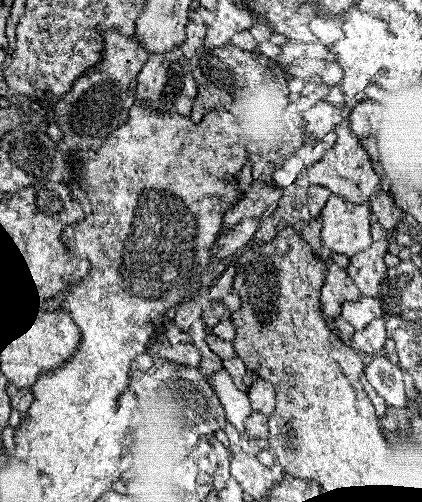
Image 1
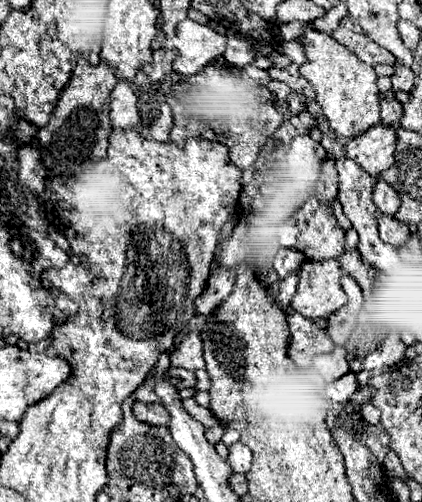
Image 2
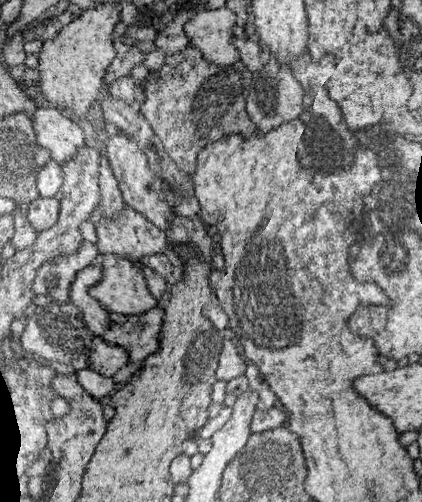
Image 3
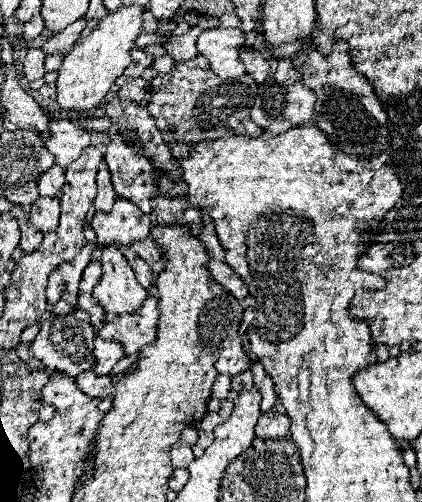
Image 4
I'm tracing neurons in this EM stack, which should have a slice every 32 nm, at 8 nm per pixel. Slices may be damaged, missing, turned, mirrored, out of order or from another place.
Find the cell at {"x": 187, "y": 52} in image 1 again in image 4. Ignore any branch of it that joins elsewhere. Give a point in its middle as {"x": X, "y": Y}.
{"x": 258, "y": 68}

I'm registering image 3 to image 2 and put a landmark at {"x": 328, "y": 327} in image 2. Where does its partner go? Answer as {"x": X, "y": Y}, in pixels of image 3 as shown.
{"x": 113, "y": 321}

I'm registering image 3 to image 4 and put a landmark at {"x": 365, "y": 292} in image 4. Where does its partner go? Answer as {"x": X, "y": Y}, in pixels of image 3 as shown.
{"x": 367, "y": 305}

